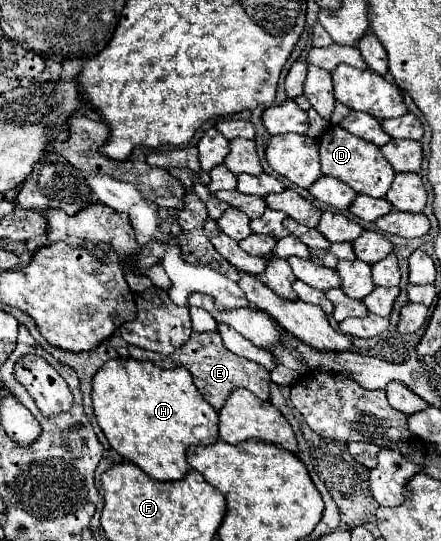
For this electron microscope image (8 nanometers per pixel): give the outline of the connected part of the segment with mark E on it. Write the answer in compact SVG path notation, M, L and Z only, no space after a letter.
M193 332L189 342L185 342L185 346L179 346L173 354L169 356L163 356L163 354L157 354L157 352L151 352L151 350L141 350L137 346L129 346L129 354L131 358L139 360L139 362L153 362L157 364L159 368L177 368L177 366L183 366L191 372L193 376L193 382L195 386L199 388L201 396L219 412L223 408L223 404L227 402L229 394L237 388L245 388L249 392L253 392L257 398L261 400L269 400L269 372L247 360L247 358L241 358L241 356L235 356L233 352L229 352L225 346L223 346L223 340L221 340L221 334L219 332Z

